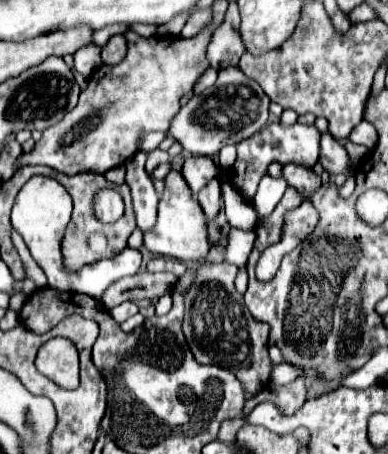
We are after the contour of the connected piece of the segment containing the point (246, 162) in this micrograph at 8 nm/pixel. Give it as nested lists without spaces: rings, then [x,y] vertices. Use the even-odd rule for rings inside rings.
[[[271,123],[265,129],[261,129],[261,133],[255,133],[253,137],[241,141],[237,145],[237,159],[233,163],[233,167],[229,169],[229,179],[233,183],[233,187],[241,193],[241,197],[251,203],[253,195],[257,191],[259,181],[263,179],[267,167],[277,161],[281,165],[285,163],[303,163],[303,165],[315,165],[315,161],[319,159],[319,129],[315,125],[285,125],[285,123]]]

